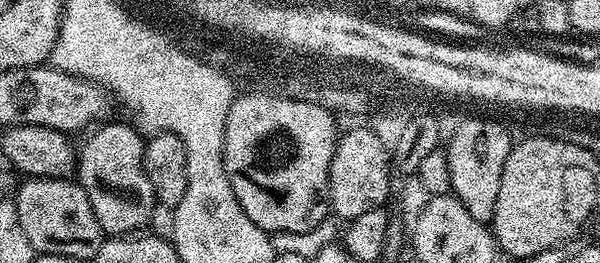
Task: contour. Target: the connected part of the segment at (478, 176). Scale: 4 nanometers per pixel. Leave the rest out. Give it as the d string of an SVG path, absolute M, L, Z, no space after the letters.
M465 120L453 132L447 155L451 170L451 192L481 224L488 225L495 214L495 202L499 198L499 182L503 178L503 166L509 157L511 139L509 132L497 120Z

